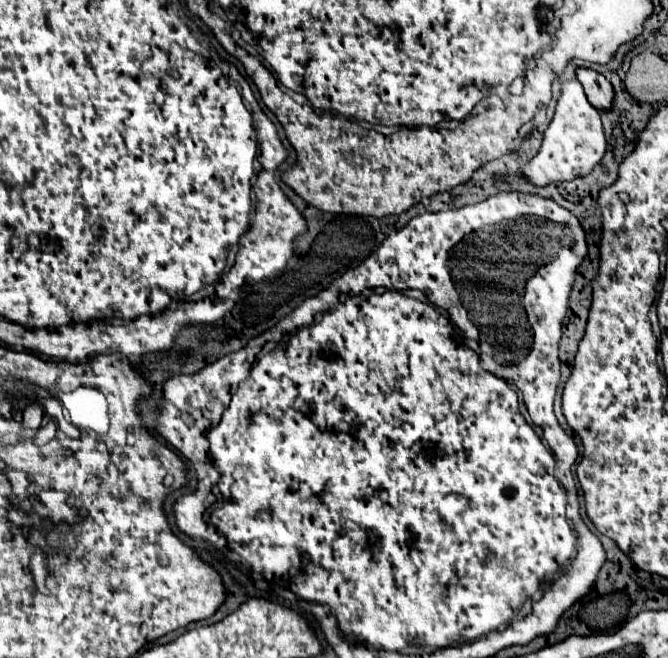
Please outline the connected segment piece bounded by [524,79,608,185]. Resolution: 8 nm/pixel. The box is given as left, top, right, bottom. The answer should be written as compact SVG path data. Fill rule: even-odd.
M574 81L562 83L562 95L556 105L552 123L544 131L544 141L538 155L524 167L524 175L534 185L548 185L556 181L570 181L588 175L606 153L606 137L596 107L590 105L582 85Z

